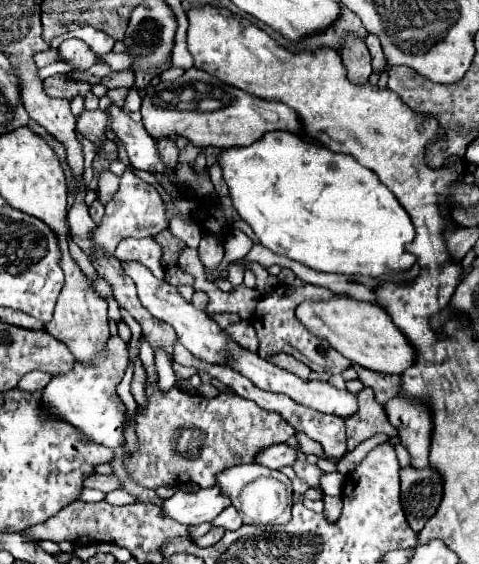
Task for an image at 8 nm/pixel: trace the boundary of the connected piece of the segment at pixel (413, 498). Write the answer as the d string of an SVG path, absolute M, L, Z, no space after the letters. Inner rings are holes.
M433 466L401 468L401 504L409 526L421 532L425 522L437 512L443 496L441 474Z

